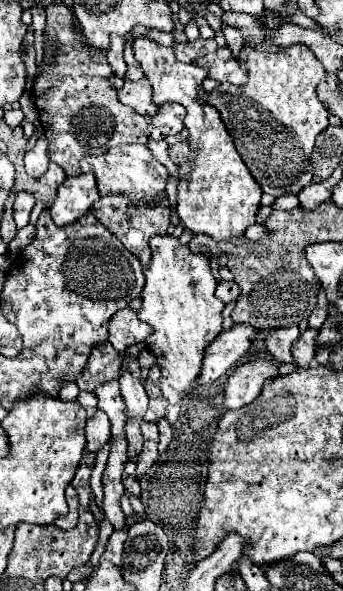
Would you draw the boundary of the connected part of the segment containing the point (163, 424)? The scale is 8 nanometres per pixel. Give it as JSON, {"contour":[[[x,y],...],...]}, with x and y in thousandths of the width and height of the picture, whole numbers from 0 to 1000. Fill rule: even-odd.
{"contour":[[[466,709],[461,712],[461,729],[466,729],[466,750],[461,750],[461,763],[478,766],[484,756],[496,753],[501,743],[501,719],[490,716],[490,709]]]}

